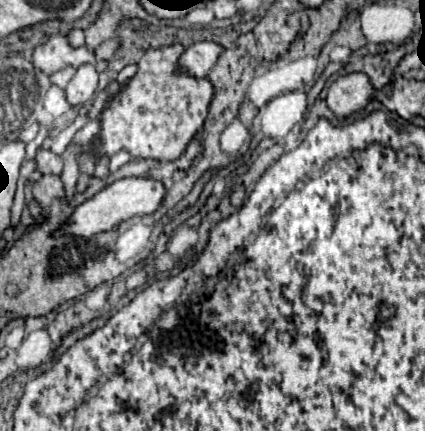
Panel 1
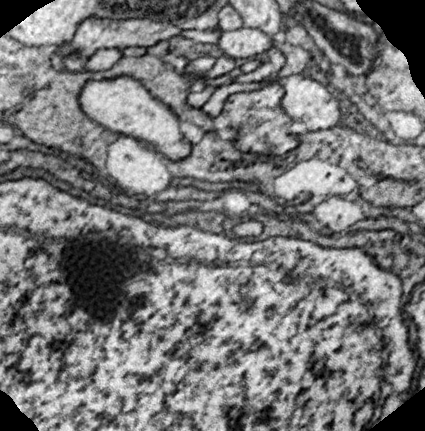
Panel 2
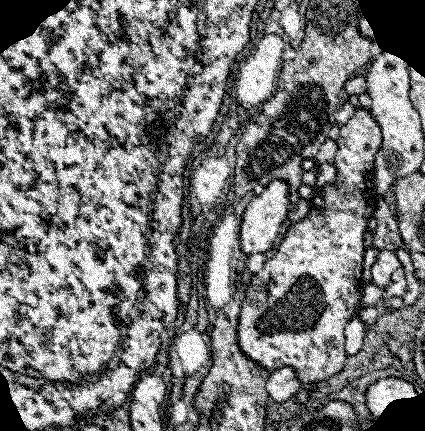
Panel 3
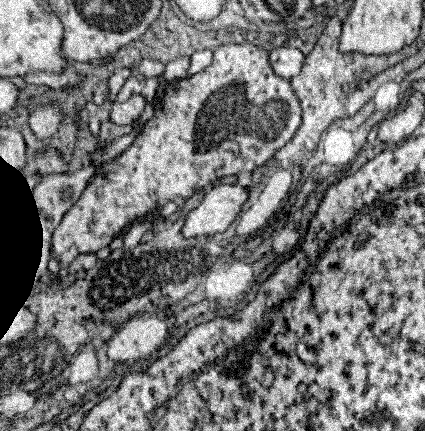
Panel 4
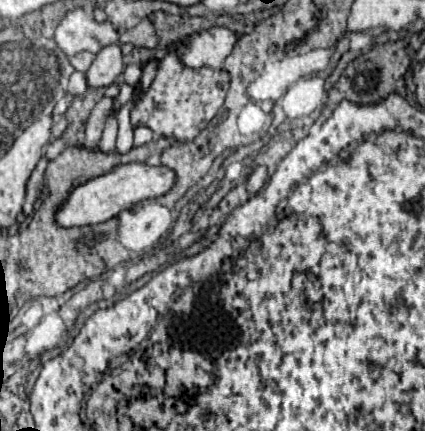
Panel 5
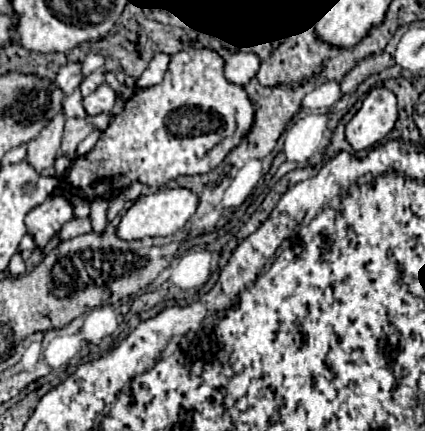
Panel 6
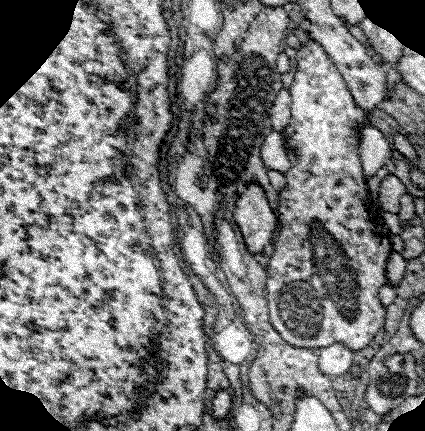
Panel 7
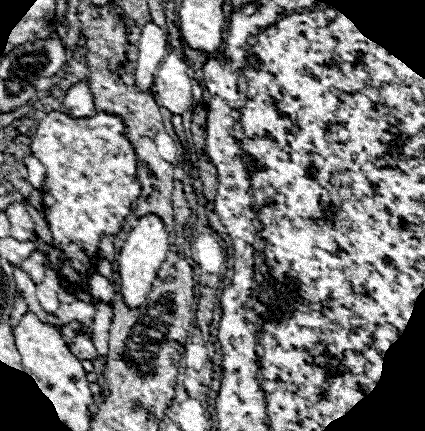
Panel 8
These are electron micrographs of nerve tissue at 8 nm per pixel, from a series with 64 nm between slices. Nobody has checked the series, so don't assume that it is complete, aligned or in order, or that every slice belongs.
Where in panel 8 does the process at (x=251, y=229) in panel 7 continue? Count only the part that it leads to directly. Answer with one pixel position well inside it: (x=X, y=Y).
(x=146, y=248)

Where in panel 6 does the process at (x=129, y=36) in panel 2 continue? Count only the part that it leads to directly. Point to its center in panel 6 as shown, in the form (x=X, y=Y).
(x=4, y=216)

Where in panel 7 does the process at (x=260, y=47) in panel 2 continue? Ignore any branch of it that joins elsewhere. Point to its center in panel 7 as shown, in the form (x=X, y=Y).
(x=390, y=190)

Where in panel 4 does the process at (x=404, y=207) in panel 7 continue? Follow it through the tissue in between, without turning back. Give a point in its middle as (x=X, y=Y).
(x=132, y=86)

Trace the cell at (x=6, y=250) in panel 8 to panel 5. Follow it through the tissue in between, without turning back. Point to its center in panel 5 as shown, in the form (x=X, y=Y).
(x=78, y=85)

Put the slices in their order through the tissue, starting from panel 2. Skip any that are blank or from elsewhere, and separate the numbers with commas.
2, 5, 1, 8, 6, 3, 4, 7

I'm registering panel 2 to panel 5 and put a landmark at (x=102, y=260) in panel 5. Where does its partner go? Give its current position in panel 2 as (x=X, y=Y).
(x=85, y=158)

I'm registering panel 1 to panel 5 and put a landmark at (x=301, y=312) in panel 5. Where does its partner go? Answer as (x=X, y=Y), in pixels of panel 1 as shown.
(x=283, y=325)

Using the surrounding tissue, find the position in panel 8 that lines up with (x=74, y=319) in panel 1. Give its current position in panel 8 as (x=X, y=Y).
(x=194, y=377)

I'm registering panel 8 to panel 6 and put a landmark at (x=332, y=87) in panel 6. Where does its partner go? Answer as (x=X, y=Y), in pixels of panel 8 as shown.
(x=154, y=34)

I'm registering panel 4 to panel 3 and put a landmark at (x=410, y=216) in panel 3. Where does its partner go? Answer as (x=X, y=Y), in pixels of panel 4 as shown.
(x=81, y=137)

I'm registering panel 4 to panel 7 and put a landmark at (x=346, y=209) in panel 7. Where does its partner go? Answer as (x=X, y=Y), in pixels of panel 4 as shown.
(x=165, y=139)

